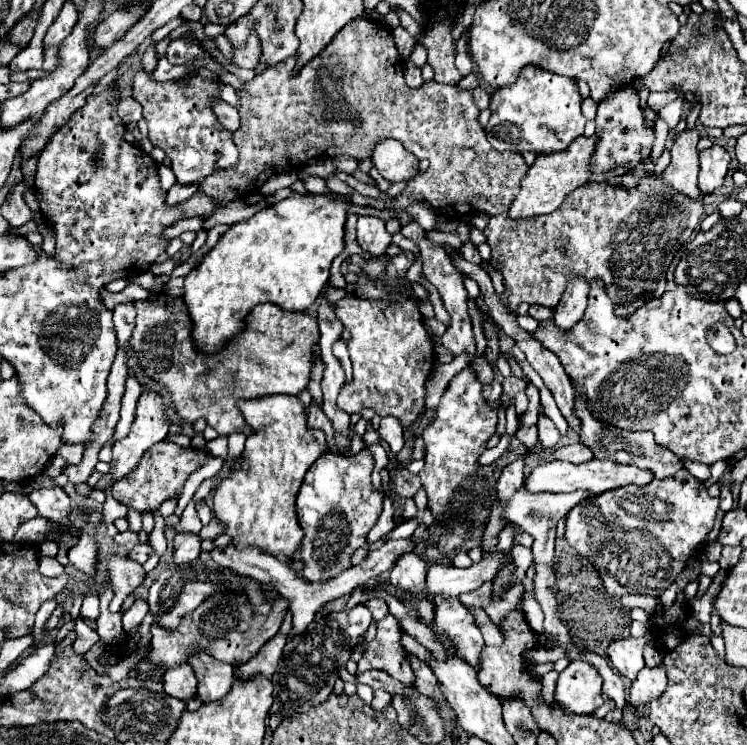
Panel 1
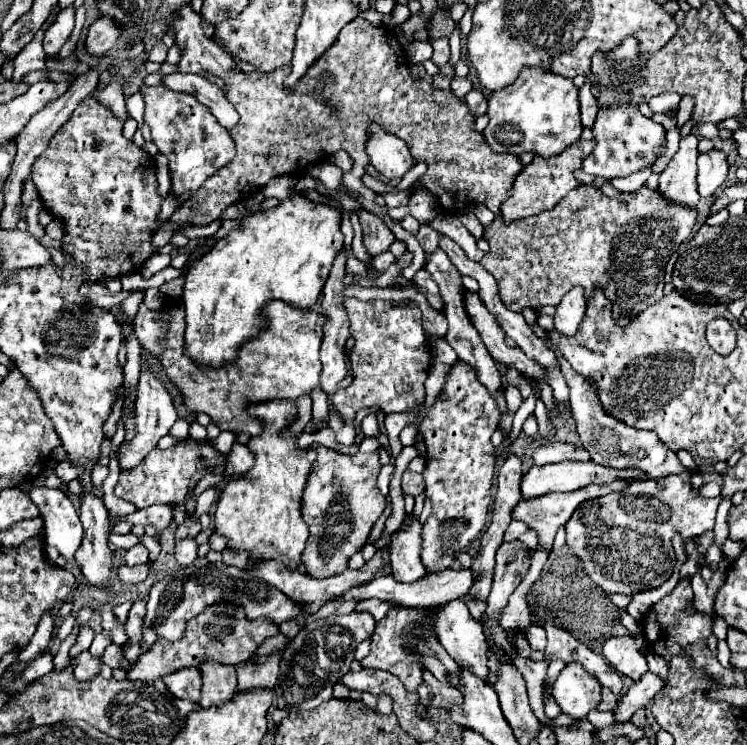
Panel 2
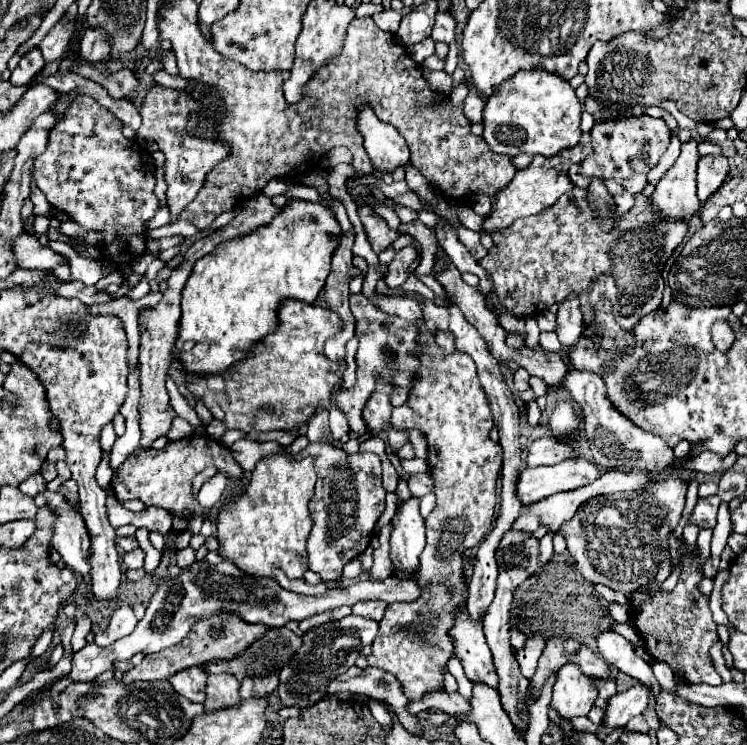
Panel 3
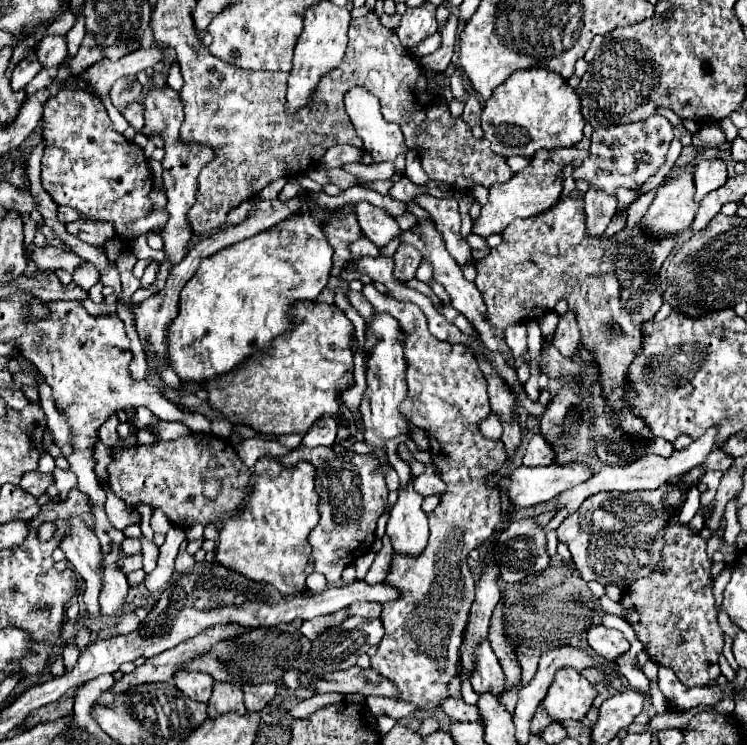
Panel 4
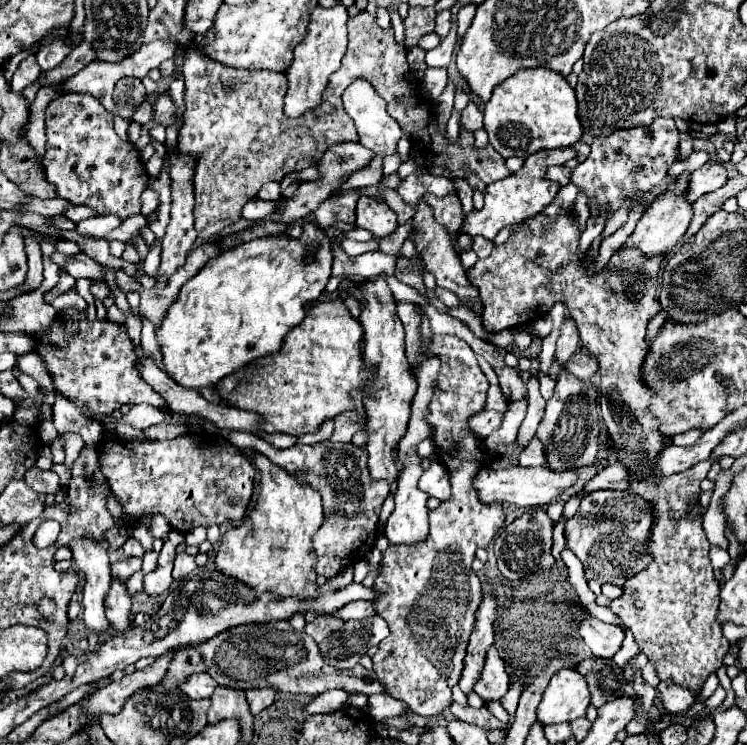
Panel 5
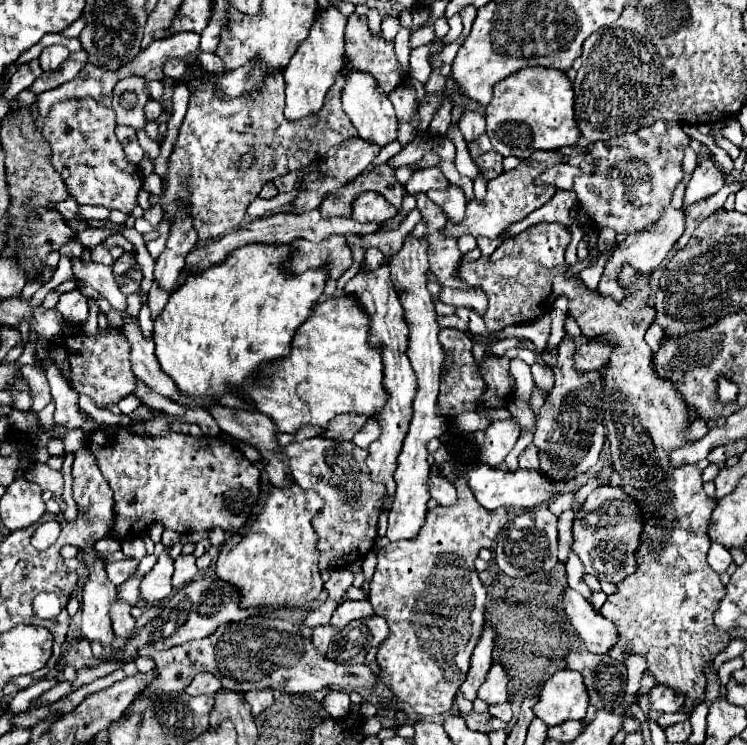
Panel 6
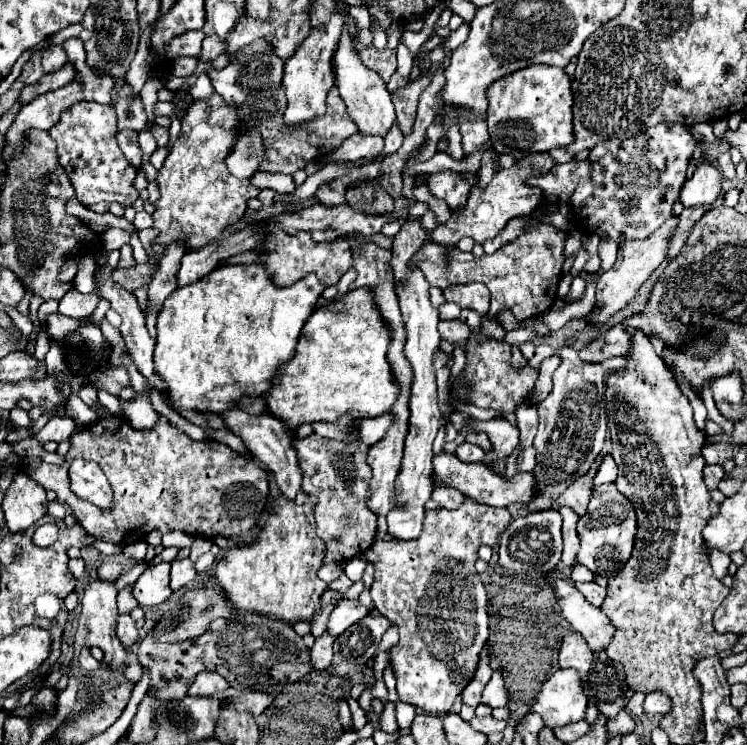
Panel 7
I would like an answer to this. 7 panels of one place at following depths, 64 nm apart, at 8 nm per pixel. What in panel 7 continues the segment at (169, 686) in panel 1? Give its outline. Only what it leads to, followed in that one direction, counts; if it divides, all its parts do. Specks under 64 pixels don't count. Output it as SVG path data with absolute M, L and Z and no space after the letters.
M200 672L194 684L188 688L190 696L222 696L230 692L230 684L218 672Z

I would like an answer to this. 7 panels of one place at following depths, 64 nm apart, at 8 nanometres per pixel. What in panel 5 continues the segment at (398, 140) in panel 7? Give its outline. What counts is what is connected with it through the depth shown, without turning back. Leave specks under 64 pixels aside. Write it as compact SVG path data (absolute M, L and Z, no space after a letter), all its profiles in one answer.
M375 156L366 168L352 174L347 183L345 182L339 189L335 190L333 194L340 194L340 192L350 188L378 185L382 178L382 163L383 156Z

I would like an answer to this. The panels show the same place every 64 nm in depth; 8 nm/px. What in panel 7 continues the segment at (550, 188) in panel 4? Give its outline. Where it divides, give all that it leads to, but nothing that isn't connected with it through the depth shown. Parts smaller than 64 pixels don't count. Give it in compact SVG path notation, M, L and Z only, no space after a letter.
M538 152L538 154L530 154L526 158L516 160L514 166L510 166L508 170L498 170L488 186L484 188L472 186L468 202L460 210L452 210L450 220L446 224L436 226L430 232L432 242L442 244L442 246L456 246L460 238L464 236L470 236L478 244L484 244L486 240L494 238L508 224L508 220L522 216L522 214L530 214L540 204L542 192L538 188L526 186L526 180L530 176L546 174L552 166L554 166L554 160L548 156L548 152Z

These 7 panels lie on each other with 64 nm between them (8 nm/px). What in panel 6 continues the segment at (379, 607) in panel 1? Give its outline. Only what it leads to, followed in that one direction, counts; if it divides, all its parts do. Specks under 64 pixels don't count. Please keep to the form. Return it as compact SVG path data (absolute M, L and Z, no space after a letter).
M344 600L332 614L332 620L330 620L330 626L342 630L344 626L348 626L352 620L358 620L358 618L366 618L374 614L372 606L368 600L360 600L360 602L354 602L354 600Z

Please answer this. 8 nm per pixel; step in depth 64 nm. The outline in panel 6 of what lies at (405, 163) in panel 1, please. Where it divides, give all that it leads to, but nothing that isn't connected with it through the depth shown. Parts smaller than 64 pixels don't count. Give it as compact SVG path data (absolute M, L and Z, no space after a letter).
M342 58L344 68L342 68L342 76L346 80L344 90L342 90L342 104L344 104L344 112L348 114L348 118L352 120L352 124L358 130L358 136L364 140L374 140L378 146L384 146L392 140L396 140L396 114L392 108L392 102L388 100L388 96L382 92L382 88L378 88L378 82L374 76L370 76L368 72L360 72L360 70L352 70L348 68L348 58Z

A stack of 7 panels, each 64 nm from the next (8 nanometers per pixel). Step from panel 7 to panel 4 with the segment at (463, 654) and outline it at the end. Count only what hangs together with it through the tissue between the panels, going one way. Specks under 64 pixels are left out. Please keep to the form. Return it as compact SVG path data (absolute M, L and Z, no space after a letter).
M374 284L364 286L364 296L368 302L378 308L378 312L390 312L400 324L406 336L404 356L408 364L408 388L410 396L402 402L402 412L406 412L409 425L426 430L430 440L430 452L434 466L440 468L442 480L446 480L446 494L440 498L440 504L434 512L428 514L430 520L430 540L424 552L418 556L410 554L392 554L392 564L386 576L386 584L394 586L400 592L400 598L382 604L382 622L386 628L386 636L378 644L378 652L370 658L372 668L380 672L384 678L396 684L398 698L414 704L422 712L434 712L442 706L442 702L450 696L448 684L458 676L460 664L460 646L464 642L466 624L470 618L470 608L476 598L476 582L466 564L468 554L482 546L496 530L502 520L500 496L498 492L486 488L484 478L490 472L498 472L506 462L506 448L502 442L488 440L480 434L478 424L482 418L490 414L490 402L486 396L486 378L478 368L476 356L464 344L450 344L436 340L426 328L426 316L412 302L394 300L376 290Z

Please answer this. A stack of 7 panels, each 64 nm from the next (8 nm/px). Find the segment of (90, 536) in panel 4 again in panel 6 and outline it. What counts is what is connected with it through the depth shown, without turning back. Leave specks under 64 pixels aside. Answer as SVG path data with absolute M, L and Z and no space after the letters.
M84 550L86 560L90 564L90 578L84 586L82 592L82 636L86 640L98 640L104 648L112 648L114 642L114 630L112 630L112 620L110 620L110 606L116 600L116 586L110 584L110 580L106 580L106 572L102 572L104 568L104 560L94 552L94 550Z

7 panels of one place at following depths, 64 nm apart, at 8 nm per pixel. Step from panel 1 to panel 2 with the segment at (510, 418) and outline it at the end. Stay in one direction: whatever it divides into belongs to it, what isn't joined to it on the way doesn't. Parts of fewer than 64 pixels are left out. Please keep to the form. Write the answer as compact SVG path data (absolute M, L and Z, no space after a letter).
M511 385L506 387L504 396L508 406L508 410L510 410L511 412L514 412L514 410L518 410L519 406L523 402L519 390Z

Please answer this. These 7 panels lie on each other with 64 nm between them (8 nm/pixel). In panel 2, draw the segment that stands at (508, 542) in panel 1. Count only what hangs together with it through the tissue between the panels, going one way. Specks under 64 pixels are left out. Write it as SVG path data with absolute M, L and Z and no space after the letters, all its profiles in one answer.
M512 520L510 526L508 526L508 530L506 530L506 534L504 534L504 540L514 540L516 536L524 534L526 530L530 530L530 526L528 526L526 522L522 522L522 520Z

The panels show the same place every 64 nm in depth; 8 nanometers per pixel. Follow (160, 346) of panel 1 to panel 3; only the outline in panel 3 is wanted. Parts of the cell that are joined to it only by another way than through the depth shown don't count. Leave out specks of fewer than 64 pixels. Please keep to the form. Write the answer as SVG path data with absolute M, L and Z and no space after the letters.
M296 300L282 304L278 314L278 332L256 344L242 362L218 376L190 378L188 390L196 398L202 398L212 416L222 420L228 428L238 428L244 432L298 430L306 426L318 410L330 408L332 390L342 382L346 362L340 362L338 372L332 372L332 362L324 354L324 342L330 336L340 334L344 328L342 318L330 308Z

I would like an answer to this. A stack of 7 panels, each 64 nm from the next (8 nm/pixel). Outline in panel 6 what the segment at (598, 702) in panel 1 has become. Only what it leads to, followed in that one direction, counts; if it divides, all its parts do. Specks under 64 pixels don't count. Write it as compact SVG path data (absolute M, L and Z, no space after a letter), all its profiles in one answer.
M558 670L542 686L534 714L542 718L546 726L556 726L566 720L584 720L586 708L588 692L580 672Z

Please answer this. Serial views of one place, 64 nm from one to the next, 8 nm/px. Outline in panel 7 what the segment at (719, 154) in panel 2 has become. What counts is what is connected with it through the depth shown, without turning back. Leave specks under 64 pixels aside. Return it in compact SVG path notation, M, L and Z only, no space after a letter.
M702 162L702 164L698 164L694 176L690 180L686 180L686 184L682 186L680 202L686 208L710 206L718 200L718 196L722 192L720 184L722 184L720 170L710 162Z

